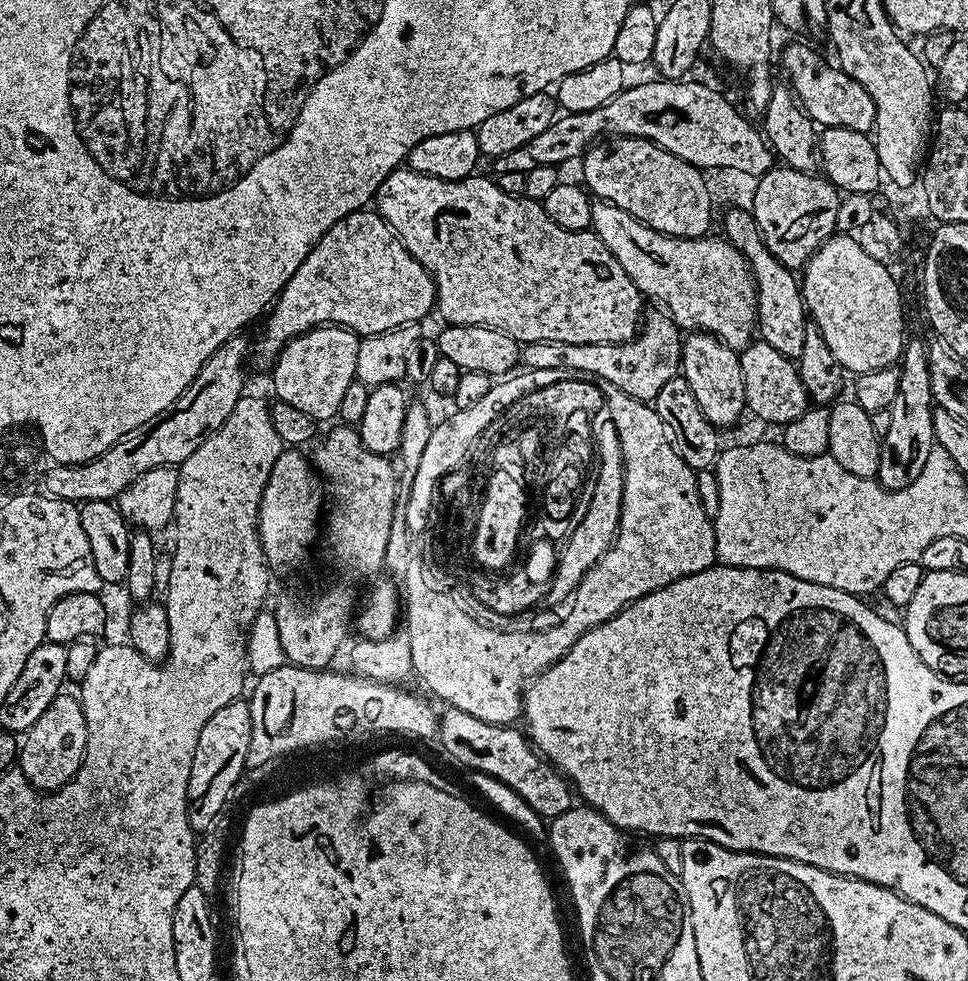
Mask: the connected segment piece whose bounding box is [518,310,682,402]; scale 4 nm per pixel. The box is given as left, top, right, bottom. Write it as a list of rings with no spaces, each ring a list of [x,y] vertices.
[[[663,310],[649,311],[643,317],[640,331],[632,340],[621,344],[567,344],[566,342],[534,342],[521,347],[519,363],[525,364],[528,370],[546,370],[551,373],[555,368],[565,368],[568,374],[587,374],[597,381],[618,386],[630,398],[645,402],[655,401],[658,390],[670,382],[680,372],[680,355],[682,354],[682,329],[677,326]]]

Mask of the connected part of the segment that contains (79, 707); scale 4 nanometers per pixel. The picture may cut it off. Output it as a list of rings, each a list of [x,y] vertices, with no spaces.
[[[61,694],[46,706],[46,710],[38,717],[38,722],[23,733],[22,743],[18,748],[18,771],[39,792],[57,792],[66,786],[78,774],[84,764],[88,727],[86,714],[79,695],[67,696]]]

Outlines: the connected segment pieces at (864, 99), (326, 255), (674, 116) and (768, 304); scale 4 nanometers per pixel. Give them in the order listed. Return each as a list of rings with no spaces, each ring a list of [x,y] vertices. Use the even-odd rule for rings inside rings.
[[[788,44],[780,56],[780,64],[788,75],[790,85],[799,105],[813,124],[821,129],[845,128],[871,133],[876,127],[874,99],[866,89],[839,66],[826,64],[812,48],[804,44]]]
[[[361,210],[342,218],[306,254],[302,266],[294,270],[290,282],[278,293],[270,311],[263,317],[264,329],[260,337],[254,340],[250,348],[250,356],[264,370],[271,369],[280,357],[280,351],[295,336],[321,326],[339,326],[348,328],[361,337],[373,336],[379,332],[389,332],[395,328],[403,328],[405,324],[416,324],[429,311],[433,311],[436,303],[436,287],[432,275],[418,263],[406,250],[399,236],[380,217],[375,210]]]
[[[655,78],[645,84],[636,84],[625,87],[606,106],[598,110],[586,110],[585,112],[569,112],[561,115],[538,138],[530,138],[518,150],[510,150],[510,154],[497,156],[491,161],[493,173],[518,170],[525,173],[541,166],[561,166],[567,160],[579,161],[584,153],[601,139],[614,136],[633,136],[639,140],[648,140],[659,148],[664,148],[670,154],[690,162],[694,167],[705,170],[712,167],[729,167],[741,169],[743,173],[749,173],[758,177],[766,175],[774,167],[774,151],[768,143],[763,131],[756,128],[719,92],[708,84],[699,84],[693,78],[681,78],[678,80],[665,80]]]
[[[739,206],[729,207],[724,216],[723,235],[742,253],[752,272],[752,281],[756,284],[756,323],[759,339],[765,340],[778,354],[787,360],[795,361],[806,346],[806,326],[810,322],[804,306],[804,294],[797,273],[787,268],[764,245],[762,234],[756,225],[751,211]]]

